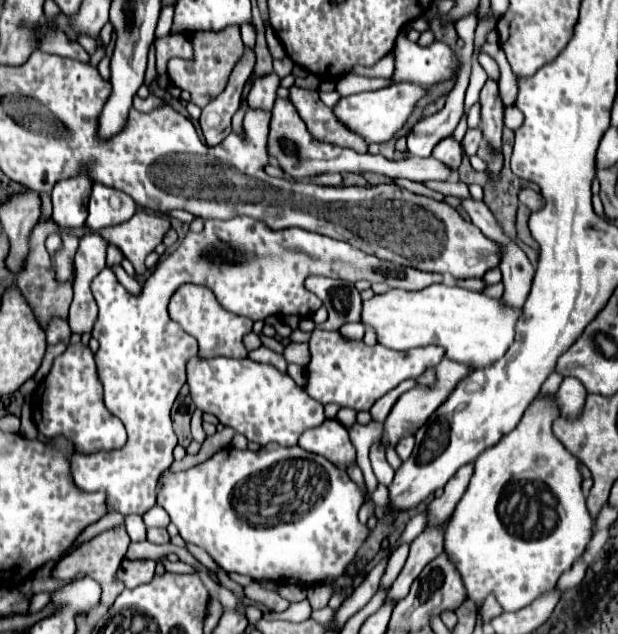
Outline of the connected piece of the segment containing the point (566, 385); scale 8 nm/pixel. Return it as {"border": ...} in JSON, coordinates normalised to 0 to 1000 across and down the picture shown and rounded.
{"border":[[[914,595],[901,617],[901,636],[908,651],[917,658],[934,658],[937,648],[943,645],[947,626],[950,626],[950,617],[943,604],[937,604],[937,598],[930,595]]]}

